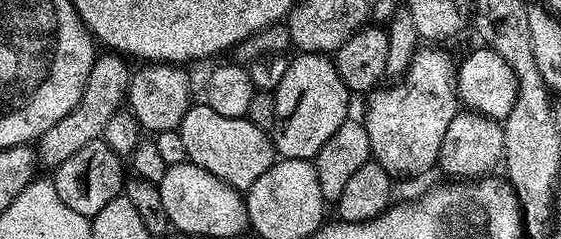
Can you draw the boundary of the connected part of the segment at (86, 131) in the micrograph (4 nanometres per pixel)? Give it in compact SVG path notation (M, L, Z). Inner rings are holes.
M103 52L96 57L93 68L89 68L89 80L85 80L85 92L75 105L75 110L69 112L69 116L57 120L57 124L53 124L49 132L38 138L39 162L43 161L48 168L60 166L65 164L65 160L69 160L69 156L81 152L85 144L102 139L105 124L109 124L110 118L121 109L127 97L133 73L132 67L127 67L127 62L128 59L119 52Z

